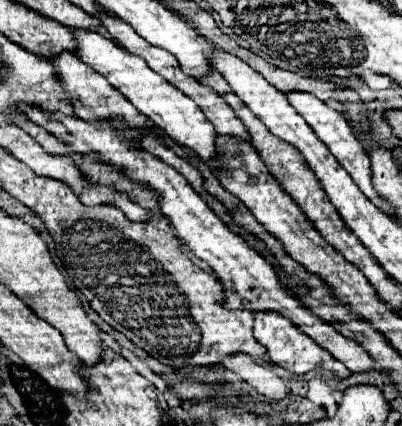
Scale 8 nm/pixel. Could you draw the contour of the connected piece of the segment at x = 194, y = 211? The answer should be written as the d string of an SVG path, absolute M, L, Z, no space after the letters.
M21 106L23 114L29 116L31 122L39 124L45 128L49 134L57 136L61 142L69 144L73 152L87 156L97 162L105 162L113 166L115 170L127 174L129 180L147 186L149 190L155 190L161 198L161 212L171 220L177 238L185 242L185 246L203 262L209 264L209 268L215 272L215 276L221 280L225 286L225 308L239 308L239 310L251 310L251 312L279 312L287 316L303 334L313 338L321 348L325 348L333 358L343 362L353 374L361 372L371 372L379 370L377 362L369 358L369 354L351 338L341 338L337 330L331 326L325 326L325 322L317 322L309 310L301 310L301 302L293 298L293 294L285 294L281 286L277 286L277 278L273 278L273 266L269 266L255 250L249 250L247 242L241 242L237 234L233 234L221 218L203 202L203 198L191 188L191 184L177 174L171 166L163 164L157 156L145 152L145 150L129 150L127 142L121 142L117 138L117 132L111 130L109 122L99 122L91 124L75 116L65 116L65 114L49 114L43 110L37 110L33 106Z

